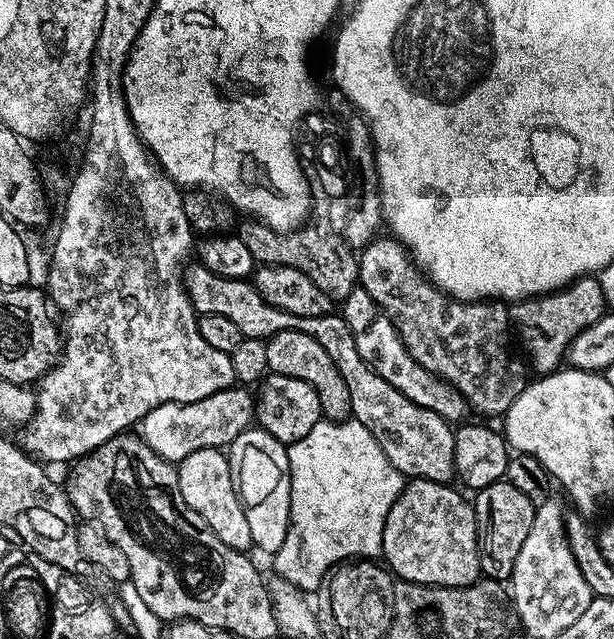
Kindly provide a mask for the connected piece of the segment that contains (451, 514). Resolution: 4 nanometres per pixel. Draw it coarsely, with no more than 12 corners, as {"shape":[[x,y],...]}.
{"shape":[[411,479],[382,556],[412,584],[482,576],[474,505]]}

